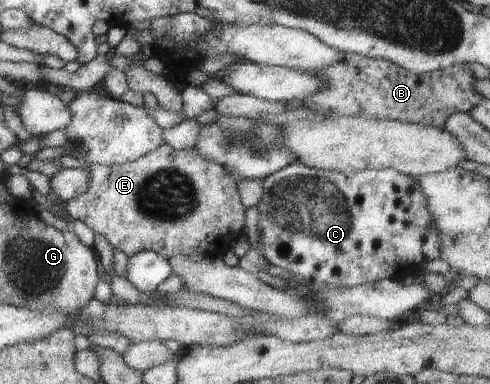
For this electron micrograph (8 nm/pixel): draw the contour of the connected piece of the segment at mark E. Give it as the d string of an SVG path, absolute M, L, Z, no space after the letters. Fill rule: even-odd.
M161 143L158 147L136 158L134 161L127 161L120 165L100 165L99 163L91 163L82 166L82 169L87 174L88 189L86 193L64 202L63 206L67 214L72 217L72 219L84 223L94 235L102 236L108 242L110 248L117 248L118 251L122 251L129 258L141 251L153 251L166 259L170 259L175 255L209 255L221 257L231 250L234 242L242 235L245 208L240 203L238 190L236 189L236 181L224 171L222 166L218 166L217 163L206 161L205 159L200 159L194 147L190 149L174 149L168 144Z

